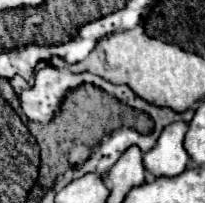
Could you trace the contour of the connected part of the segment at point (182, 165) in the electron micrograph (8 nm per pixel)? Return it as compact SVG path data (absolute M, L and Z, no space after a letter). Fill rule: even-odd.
M176 121L168 125L152 151L144 155L144 167L154 177L176 177L188 167L188 153L184 149L184 133L188 125Z

